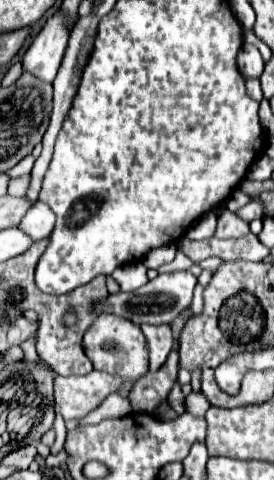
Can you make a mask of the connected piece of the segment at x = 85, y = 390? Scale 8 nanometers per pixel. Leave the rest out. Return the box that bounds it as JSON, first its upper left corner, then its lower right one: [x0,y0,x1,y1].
[54,370,122,420]

